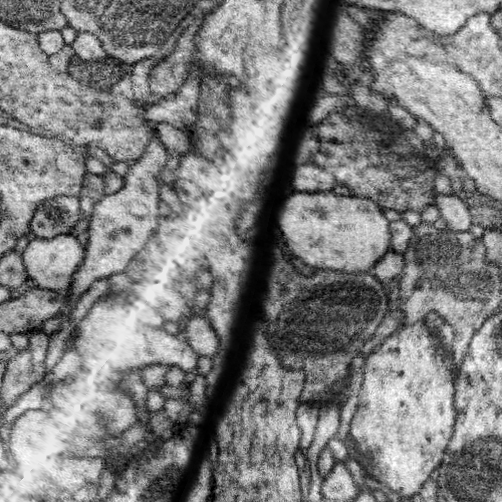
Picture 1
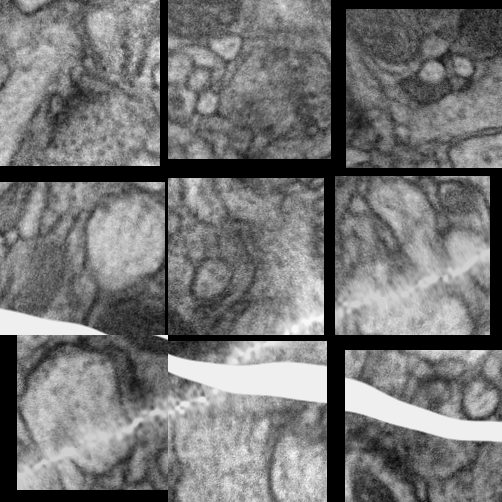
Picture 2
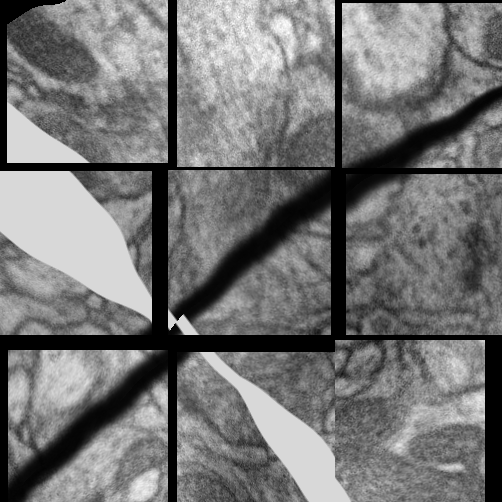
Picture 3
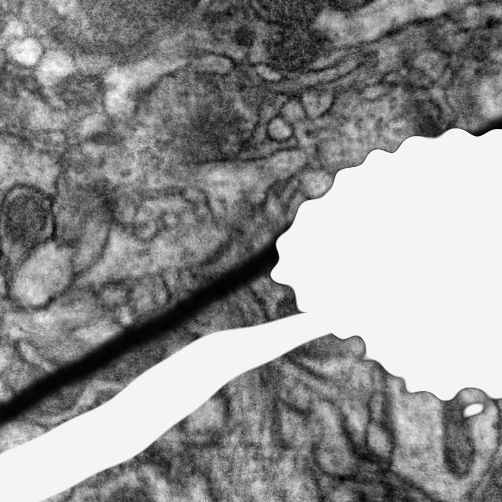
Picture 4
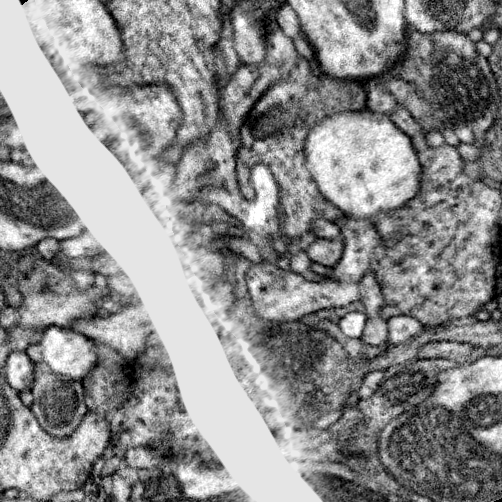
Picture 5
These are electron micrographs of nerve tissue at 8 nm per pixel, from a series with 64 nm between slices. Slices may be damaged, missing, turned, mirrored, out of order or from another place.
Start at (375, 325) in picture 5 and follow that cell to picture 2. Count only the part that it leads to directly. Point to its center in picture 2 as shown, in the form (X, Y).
(199, 80)

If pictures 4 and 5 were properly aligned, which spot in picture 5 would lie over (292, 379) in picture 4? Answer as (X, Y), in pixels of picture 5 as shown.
(243, 98)

